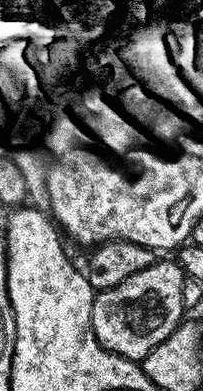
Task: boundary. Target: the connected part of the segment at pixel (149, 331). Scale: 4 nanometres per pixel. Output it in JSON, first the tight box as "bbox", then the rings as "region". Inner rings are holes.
{"bbox":[93,260,185,360],"region":[[[156,260],[152,266],[129,276],[125,284],[117,288],[100,290],[93,304],[93,332],[97,340],[109,352],[132,360],[141,360],[161,340],[165,340],[184,321],[185,311],[181,300],[181,288],[185,275],[178,261]]]}

